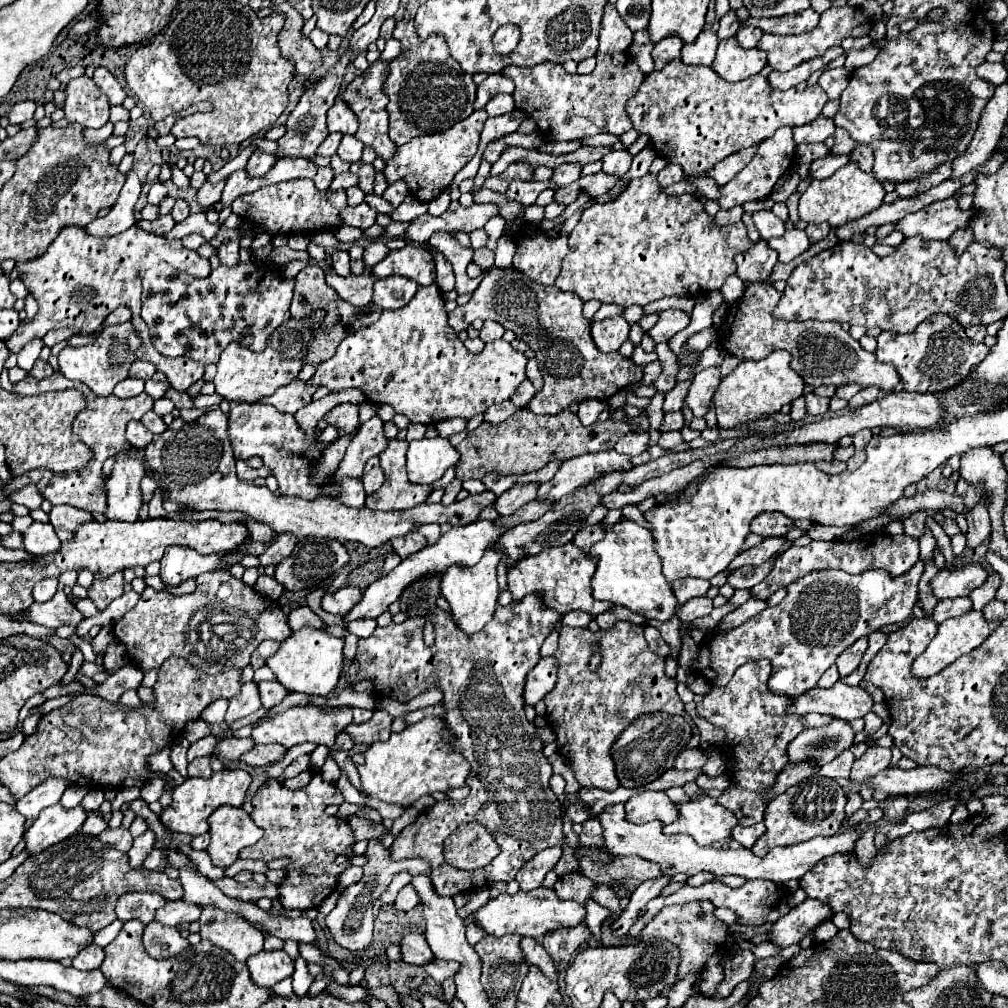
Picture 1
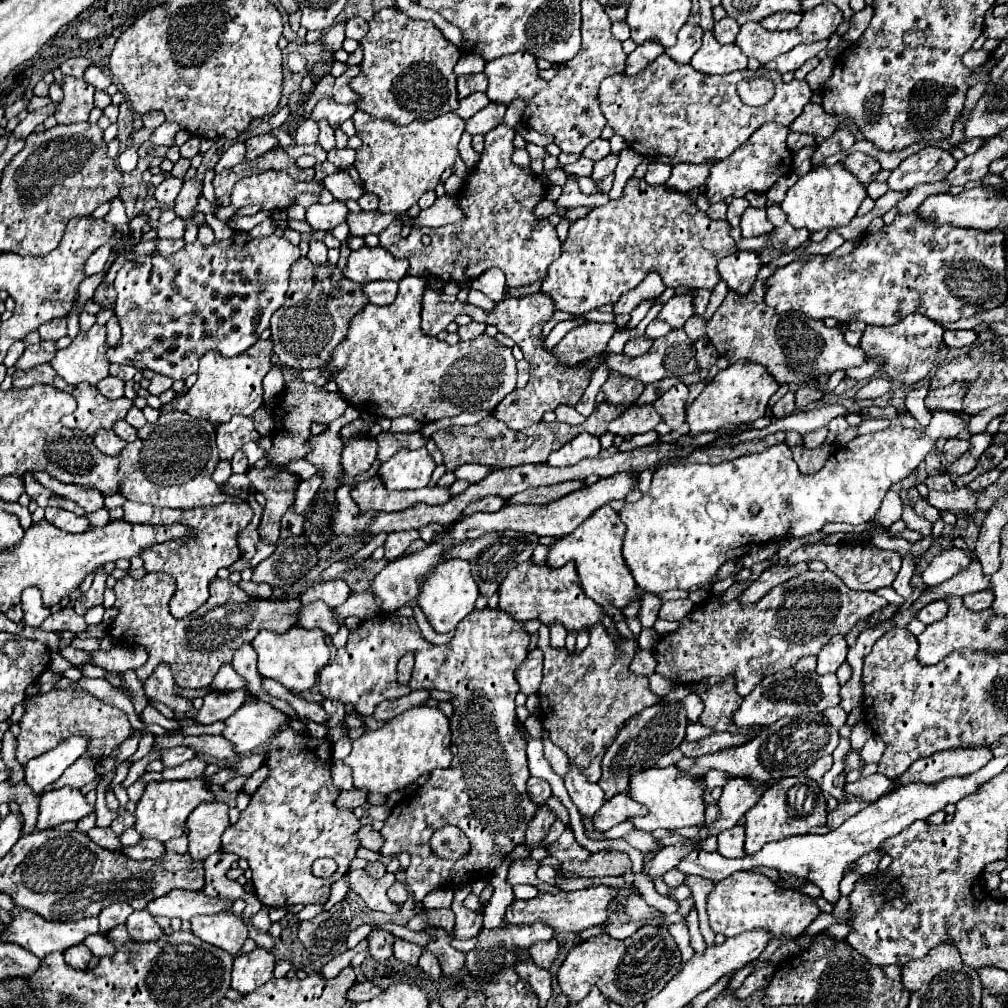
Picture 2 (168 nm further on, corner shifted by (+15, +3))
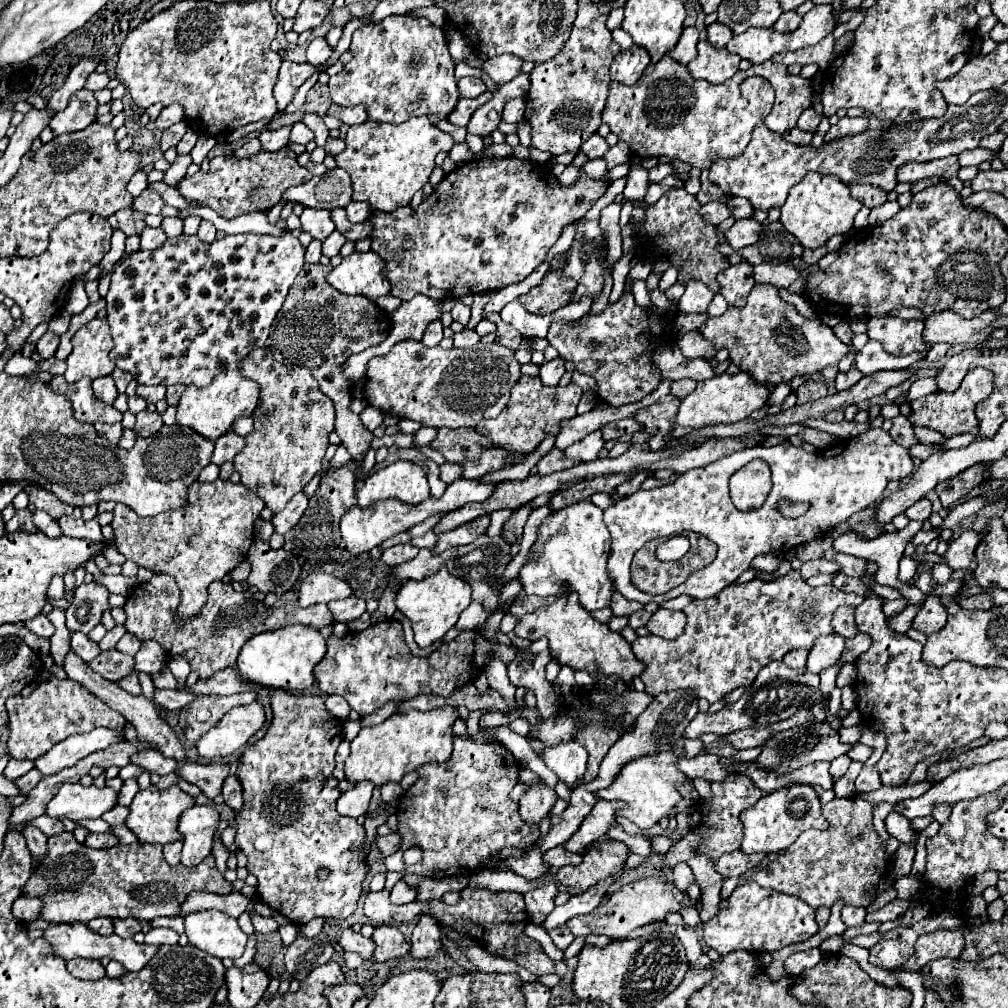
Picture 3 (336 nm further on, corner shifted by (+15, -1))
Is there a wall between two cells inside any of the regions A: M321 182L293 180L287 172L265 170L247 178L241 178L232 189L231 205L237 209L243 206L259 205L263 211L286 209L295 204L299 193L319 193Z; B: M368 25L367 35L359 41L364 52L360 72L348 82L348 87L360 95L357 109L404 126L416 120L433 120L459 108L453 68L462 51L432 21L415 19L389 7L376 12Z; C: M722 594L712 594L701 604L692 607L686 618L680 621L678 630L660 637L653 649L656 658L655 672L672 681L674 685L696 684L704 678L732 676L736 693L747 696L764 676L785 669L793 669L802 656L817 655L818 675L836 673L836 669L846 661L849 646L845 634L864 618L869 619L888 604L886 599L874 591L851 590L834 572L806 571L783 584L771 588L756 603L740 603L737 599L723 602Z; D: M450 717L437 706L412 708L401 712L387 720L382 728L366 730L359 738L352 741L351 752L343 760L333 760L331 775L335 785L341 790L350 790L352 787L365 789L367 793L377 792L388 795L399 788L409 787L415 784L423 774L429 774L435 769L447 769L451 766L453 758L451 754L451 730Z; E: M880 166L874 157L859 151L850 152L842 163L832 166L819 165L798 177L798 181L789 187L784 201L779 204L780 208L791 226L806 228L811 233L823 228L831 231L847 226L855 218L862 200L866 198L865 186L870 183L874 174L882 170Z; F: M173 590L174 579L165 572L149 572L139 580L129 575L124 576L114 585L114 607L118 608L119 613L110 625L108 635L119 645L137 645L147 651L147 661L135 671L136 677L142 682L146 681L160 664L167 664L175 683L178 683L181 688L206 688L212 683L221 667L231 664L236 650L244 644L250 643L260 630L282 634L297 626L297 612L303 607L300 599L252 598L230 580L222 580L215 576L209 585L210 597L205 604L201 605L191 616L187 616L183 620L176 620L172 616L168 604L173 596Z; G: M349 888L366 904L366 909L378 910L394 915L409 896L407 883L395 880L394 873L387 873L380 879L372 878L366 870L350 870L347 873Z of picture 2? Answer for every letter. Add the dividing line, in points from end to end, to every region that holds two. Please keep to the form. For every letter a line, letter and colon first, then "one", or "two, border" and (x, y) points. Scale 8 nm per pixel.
A: one
B: one
C: two, border (843, 636), (841, 634), (834, 635), (816, 654)
D: two, border (343, 763), (351, 769), (354, 786)
E: two, border (842, 162), (853, 175), (865, 185)
F: one
G: two, border (395, 880), (387, 888), (386, 894), (393, 903), (399, 906)

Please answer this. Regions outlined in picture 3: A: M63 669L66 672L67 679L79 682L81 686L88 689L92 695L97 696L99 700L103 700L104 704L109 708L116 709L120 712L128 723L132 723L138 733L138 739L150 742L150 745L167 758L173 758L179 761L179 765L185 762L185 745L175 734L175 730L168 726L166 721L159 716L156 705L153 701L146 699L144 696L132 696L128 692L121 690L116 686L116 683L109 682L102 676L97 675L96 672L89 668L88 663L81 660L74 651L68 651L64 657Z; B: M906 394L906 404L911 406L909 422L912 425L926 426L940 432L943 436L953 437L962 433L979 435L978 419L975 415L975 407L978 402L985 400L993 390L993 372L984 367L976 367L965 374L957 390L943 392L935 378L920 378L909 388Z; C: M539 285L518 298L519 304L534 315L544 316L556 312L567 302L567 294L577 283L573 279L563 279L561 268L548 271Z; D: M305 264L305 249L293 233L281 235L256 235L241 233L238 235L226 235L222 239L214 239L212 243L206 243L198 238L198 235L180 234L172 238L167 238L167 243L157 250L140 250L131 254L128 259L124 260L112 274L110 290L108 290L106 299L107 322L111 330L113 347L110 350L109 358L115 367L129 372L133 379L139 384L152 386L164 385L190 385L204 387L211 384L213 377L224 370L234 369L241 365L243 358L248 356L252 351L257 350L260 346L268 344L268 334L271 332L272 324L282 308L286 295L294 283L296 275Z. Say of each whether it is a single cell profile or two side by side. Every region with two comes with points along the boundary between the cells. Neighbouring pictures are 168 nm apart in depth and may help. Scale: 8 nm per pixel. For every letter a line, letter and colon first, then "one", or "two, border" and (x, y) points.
A: one
B: two, border (939, 390), (928, 393), (919, 399), (914, 399), (909, 403)
C: one
D: one

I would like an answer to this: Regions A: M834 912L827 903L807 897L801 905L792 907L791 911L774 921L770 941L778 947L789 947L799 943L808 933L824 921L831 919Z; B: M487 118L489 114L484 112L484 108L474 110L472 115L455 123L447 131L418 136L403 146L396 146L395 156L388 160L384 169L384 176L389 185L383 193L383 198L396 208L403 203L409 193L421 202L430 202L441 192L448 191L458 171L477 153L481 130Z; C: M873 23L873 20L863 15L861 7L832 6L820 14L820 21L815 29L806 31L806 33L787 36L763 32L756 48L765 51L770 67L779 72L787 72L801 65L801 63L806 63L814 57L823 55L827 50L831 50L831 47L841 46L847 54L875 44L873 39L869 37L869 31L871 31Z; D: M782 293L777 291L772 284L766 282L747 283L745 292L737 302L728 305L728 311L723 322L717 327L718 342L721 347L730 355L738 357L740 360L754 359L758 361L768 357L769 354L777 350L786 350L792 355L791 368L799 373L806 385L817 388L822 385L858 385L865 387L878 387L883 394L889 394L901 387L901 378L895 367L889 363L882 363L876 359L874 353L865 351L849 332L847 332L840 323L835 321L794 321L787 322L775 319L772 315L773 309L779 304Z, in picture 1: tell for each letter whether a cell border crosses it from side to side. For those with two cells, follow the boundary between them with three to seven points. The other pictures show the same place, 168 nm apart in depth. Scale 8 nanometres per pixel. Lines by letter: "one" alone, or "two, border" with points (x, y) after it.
A: one
B: two, border (389, 184), (401, 179), (406, 183), (407, 189), (410, 192)
C: two, border (868, 36), (848, 36), (840, 45)
D: one

